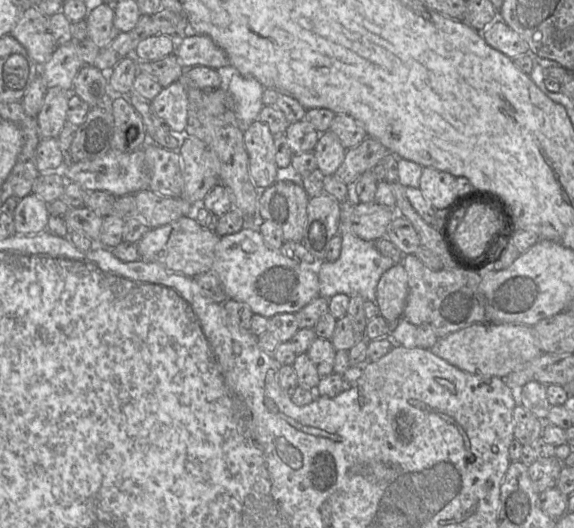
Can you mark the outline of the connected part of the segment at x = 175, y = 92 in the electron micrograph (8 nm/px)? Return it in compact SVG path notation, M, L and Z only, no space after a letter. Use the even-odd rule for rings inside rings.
M175 81L162 88L160 93L150 101L151 109L163 120L165 131L183 131L187 125L188 89L181 82Z

